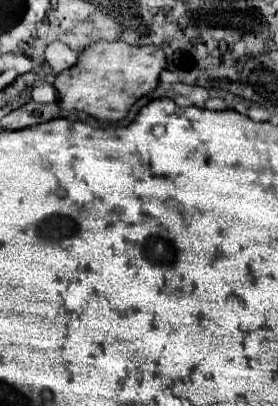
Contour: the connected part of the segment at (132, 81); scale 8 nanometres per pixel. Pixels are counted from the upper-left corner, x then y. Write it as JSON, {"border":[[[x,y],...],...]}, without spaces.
{"border":[[[97,41],[81,53],[79,61],[55,77],[59,107],[67,111],[85,111],[99,121],[121,121],[133,103],[157,89],[161,71],[167,69],[167,57],[161,47],[135,47],[123,41]]]}

